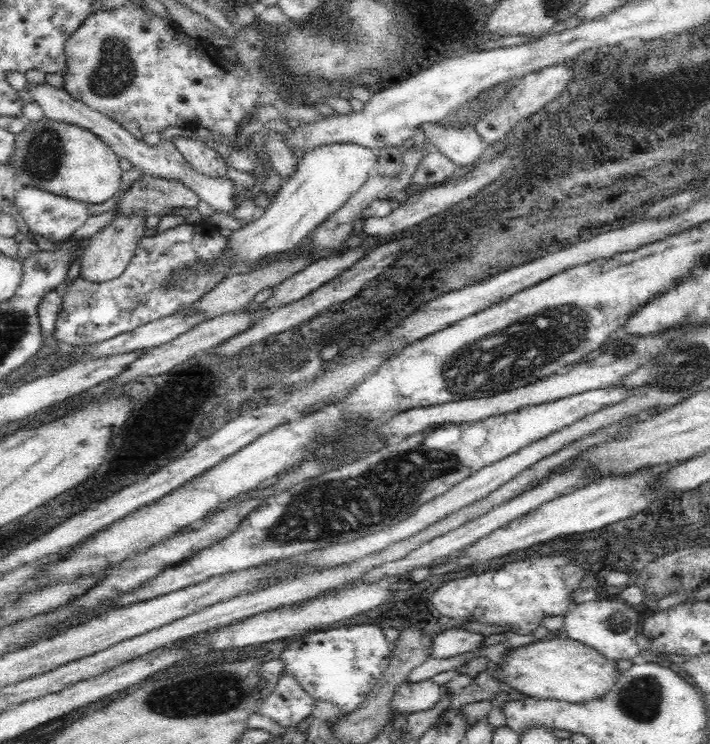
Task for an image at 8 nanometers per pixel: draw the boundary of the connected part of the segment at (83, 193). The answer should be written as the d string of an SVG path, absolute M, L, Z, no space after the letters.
M42 117L38 122L28 122L26 128L15 135L15 147L10 162L17 172L17 191L23 186L36 186L57 196L87 204L100 204L116 195L122 184L122 168L120 158L102 138L90 129L72 122L57 121Z

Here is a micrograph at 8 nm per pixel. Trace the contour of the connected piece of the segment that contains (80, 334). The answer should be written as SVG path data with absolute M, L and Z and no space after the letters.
M209 221L199 225L186 223L174 226L158 235L140 238L134 257L118 278L93 283L77 277L60 290L62 308L57 314L53 338L64 348L99 343L138 329L154 320L171 316L184 306L192 304L204 292L212 290L220 280L224 280L230 269L220 266L216 272L200 270L198 274L190 275L185 283L173 289L164 289L162 282L170 278L172 270L192 267L197 261L210 261L220 257L226 246L226 237L222 236L219 230Z

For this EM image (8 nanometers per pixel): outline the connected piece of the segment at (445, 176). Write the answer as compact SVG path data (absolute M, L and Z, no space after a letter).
M430 149L412 174L412 182L418 185L440 184L451 179L456 165L438 150Z

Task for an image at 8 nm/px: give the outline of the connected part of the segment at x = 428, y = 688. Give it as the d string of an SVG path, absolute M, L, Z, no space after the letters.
M431 679L412 684L402 682L392 698L391 709L406 712L407 715L431 709L443 696L441 688Z

